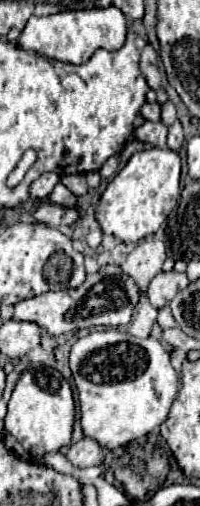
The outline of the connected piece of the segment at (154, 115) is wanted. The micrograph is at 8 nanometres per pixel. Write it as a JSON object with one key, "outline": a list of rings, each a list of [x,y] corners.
{"outline":[[[144,103],[142,105],[142,111],[140,115],[146,119],[146,121],[160,121],[160,105],[158,103]]]}

